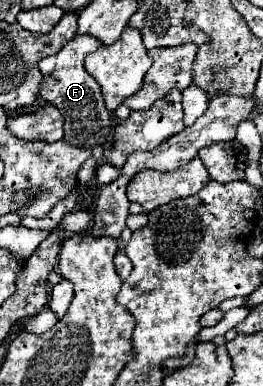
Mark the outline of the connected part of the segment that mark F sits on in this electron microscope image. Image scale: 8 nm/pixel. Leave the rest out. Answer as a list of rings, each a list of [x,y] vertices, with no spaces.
[[[76,35],[56,55],[44,57],[38,63],[38,67],[44,75],[42,85],[40,85],[40,97],[46,103],[52,103],[60,109],[60,113],[66,121],[64,123],[64,131],[66,131],[64,139],[68,143],[76,143],[78,147],[88,147],[88,149],[92,149],[96,145],[104,145],[112,133],[112,115],[102,101],[100,85],[84,69],[84,57],[90,51],[96,51],[100,45],[102,43],[92,35]]]

